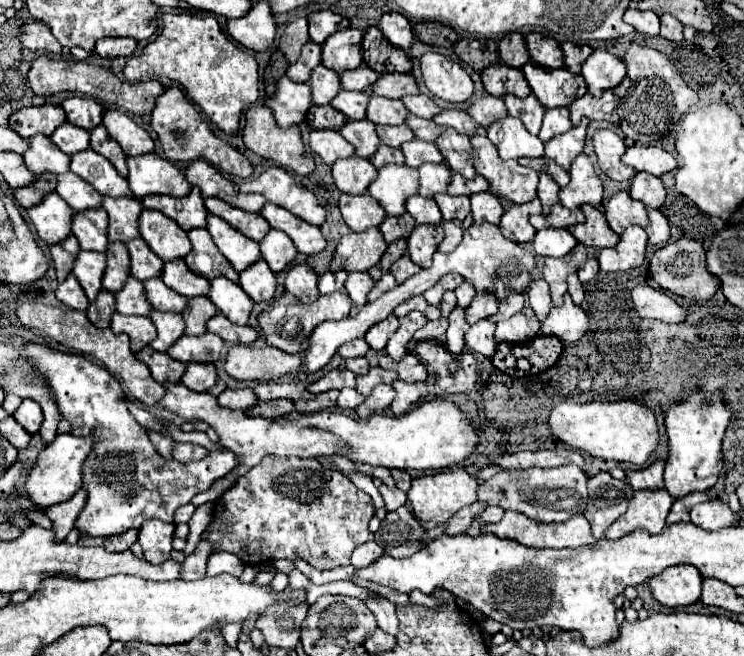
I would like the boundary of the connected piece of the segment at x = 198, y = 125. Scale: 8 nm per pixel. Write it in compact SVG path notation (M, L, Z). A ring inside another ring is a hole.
M169 87L163 95L157 97L155 109L151 113L151 127L157 133L165 157L169 161L197 161L203 159L207 163L211 163L213 167L235 175L235 177L251 177L253 175L253 165L251 161L241 155L237 149L233 149L229 143L223 143L213 129L209 127L209 123L201 117L201 113L195 109L195 105L185 97L185 93L179 87Z

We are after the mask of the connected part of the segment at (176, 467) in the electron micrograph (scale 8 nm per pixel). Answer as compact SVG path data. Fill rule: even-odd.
M35 343L23 345L23 357L45 375L49 387L53 389L61 415L73 425L71 433L77 437L95 435L95 451L91 451L87 463L83 463L83 487L87 491L87 503L75 521L75 529L79 531L79 535L111 537L127 529L139 529L147 519L161 519L173 523L173 513L179 505L189 503L197 493L207 491L217 479L225 477L237 467L237 455L227 449L209 451L207 459L195 463L179 463L177 459L161 457L149 441L147 431L129 413L119 381L105 367L89 361L87 357L77 353L51 351L49 347L41 347Z

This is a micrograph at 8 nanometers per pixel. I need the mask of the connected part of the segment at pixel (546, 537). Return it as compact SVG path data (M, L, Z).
M505 511L503 519L499 523L493 523L491 529L481 529L481 531L491 531L497 537L507 537L507 539L515 539L527 547L535 547L535 549L577 549L577 547L585 547L585 545L595 545L597 539L591 535L591 527L587 523L587 519L583 515L573 515L571 519L563 521L563 523L537 523L529 517L525 517L523 513L517 511Z

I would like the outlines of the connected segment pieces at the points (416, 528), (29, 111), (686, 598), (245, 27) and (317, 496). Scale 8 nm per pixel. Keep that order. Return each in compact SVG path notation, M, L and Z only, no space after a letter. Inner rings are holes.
M399 507L397 511L391 511L385 515L379 527L379 545L383 551L391 557L411 557L417 553L423 543L421 537L425 535L425 529L421 523L411 515L407 507Z
M41 105L41 107L25 107L25 109L19 109L17 113L13 113L9 119L9 127L25 139L29 139L37 133L49 137L65 121L67 121L67 117L61 107Z
M679 565L667 567L667 571L655 575L655 579L649 581L649 589L661 605L675 609L699 601L701 581L703 577L695 571L695 567Z
M255 3L251 11L241 19L229 19L229 35L251 51L267 51L277 33L275 19L267 3Z
M267 455L219 497L215 503L213 521L207 525L207 531L201 535L201 539L213 545L213 553L235 553L245 565L261 565L275 559L303 559L315 569L325 571L339 565L349 565L355 547L373 539L373 533L369 531L369 519L373 515L375 507L371 497L357 489L345 475L325 471L317 459Z

